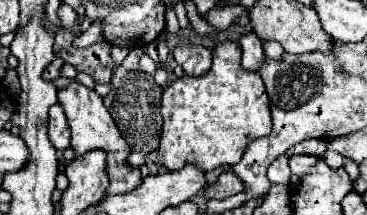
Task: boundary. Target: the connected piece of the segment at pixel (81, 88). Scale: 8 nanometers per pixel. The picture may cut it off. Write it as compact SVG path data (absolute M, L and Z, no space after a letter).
M71 81L69 87L59 89L57 93L61 107L65 109L69 127L71 127L71 147L77 151L77 155L83 155L89 149L105 149L107 151L107 175L109 175L109 189L107 195L117 195L131 191L141 185L141 173L135 167L127 165L127 155L131 147L121 137L111 113L103 105L103 97L97 95L93 89L87 89L85 85Z

